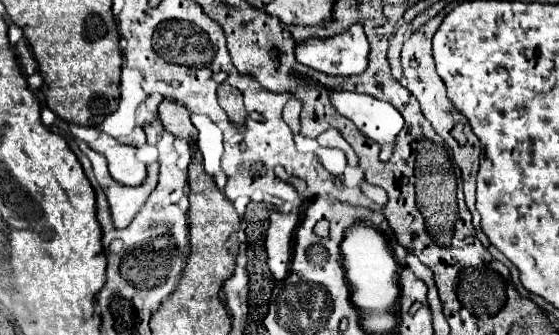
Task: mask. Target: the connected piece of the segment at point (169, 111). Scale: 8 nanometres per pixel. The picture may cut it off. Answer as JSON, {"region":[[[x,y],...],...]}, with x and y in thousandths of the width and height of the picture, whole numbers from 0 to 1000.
{"region":[[[292,296],[284,313],[284,355],[288,355],[292,379],[299,391],[306,391],[313,409],[342,415],[342,421],[352,415],[352,385],[338,361],[338,337],[327,313],[302,301],[302,296]]]}

